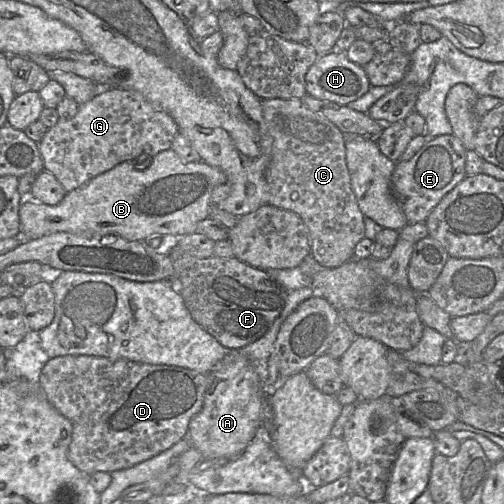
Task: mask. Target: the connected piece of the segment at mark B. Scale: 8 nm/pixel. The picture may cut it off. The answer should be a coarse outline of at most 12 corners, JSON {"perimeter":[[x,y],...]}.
{"perimeter":[[171,148],[116,165],[50,206],[20,235],[195,233],[224,172]]}

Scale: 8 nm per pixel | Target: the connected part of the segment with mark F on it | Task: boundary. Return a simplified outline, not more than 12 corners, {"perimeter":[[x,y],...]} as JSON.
{"perimeter":[[176,245],[174,283],[229,349],[261,338],[288,291],[235,257]]}

